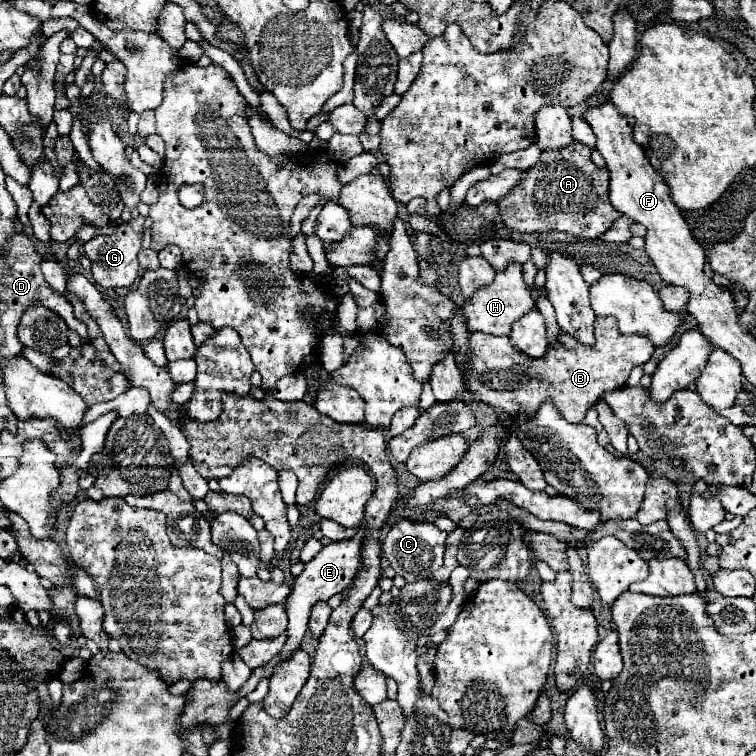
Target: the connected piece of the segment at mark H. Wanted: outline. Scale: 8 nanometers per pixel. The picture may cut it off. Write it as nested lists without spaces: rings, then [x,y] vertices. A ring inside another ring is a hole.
[[[507,263],[505,271],[497,271],[491,285],[475,291],[463,305],[463,313],[467,317],[469,331],[481,331],[489,335],[507,335],[511,331],[511,323],[515,323],[519,317],[529,313],[535,307],[535,301],[523,281],[521,275],[521,263]]]

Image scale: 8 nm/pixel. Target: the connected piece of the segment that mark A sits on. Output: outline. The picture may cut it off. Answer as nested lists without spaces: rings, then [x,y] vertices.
[[[573,143],[563,149],[543,149],[539,163],[499,201],[503,223],[513,231],[561,231],[583,239],[599,239],[621,213],[607,197],[609,173],[591,163],[591,147]]]

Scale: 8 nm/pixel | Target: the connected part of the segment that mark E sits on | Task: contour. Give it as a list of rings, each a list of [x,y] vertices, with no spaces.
[[[359,529],[359,533],[351,541],[337,541],[337,543],[325,545],[309,563],[305,563],[303,573],[295,579],[293,593],[287,599],[287,615],[289,615],[287,641],[285,641],[285,645],[283,645],[281,653],[279,653],[279,661],[287,661],[301,647],[313,605],[319,603],[319,601],[329,601],[333,595],[343,593],[353,583],[355,573],[357,573],[359,563],[361,563],[363,533],[365,533],[365,529]]]

